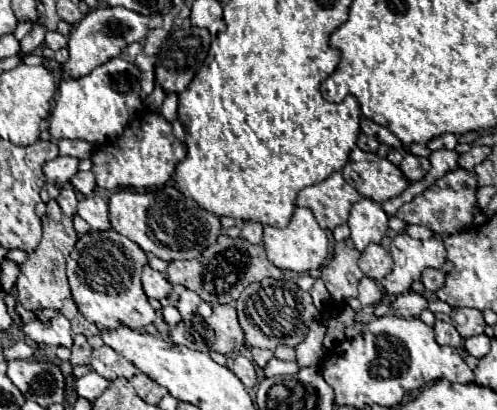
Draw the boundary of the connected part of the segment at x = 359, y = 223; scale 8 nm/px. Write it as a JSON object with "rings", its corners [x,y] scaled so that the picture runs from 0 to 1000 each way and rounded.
{"rings":[[[726,480],[702,520],[702,554],[706,554],[706,583],[722,612],[734,612],[742,593],[763,593],[779,559],[783,559],[783,524],[771,515],[771,505],[742,485]]]}

